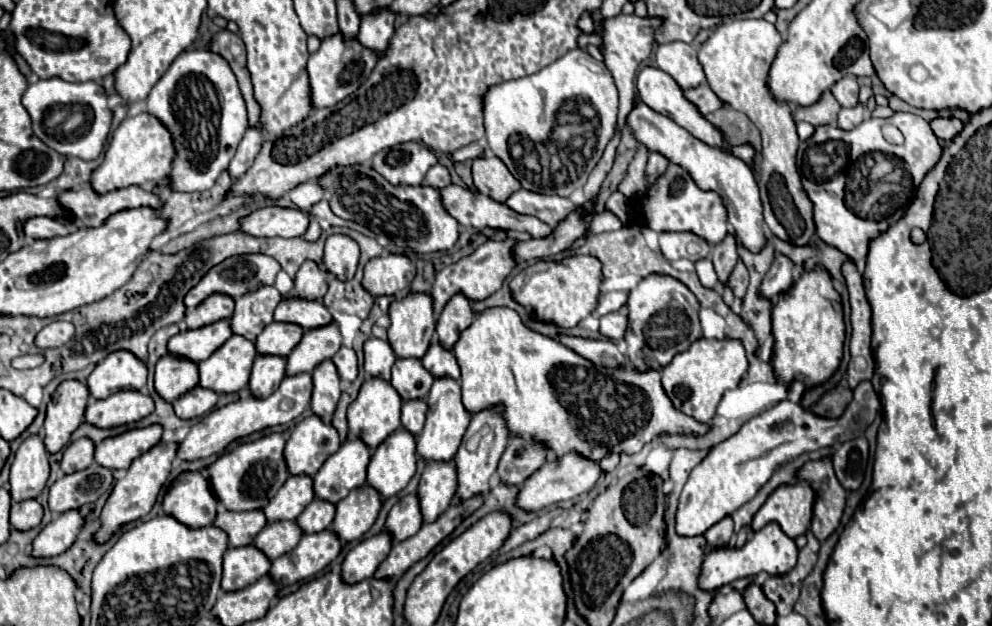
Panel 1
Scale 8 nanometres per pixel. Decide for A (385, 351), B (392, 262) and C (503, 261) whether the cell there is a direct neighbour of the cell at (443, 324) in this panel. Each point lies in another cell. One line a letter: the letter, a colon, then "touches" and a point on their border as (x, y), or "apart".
A: apart
B: apart
C: touches (451, 297)

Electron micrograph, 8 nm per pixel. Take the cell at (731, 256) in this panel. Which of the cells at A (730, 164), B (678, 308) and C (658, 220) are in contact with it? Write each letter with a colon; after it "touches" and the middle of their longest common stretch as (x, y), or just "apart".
A: touches (735, 237)
B: apart
C: touches (721, 239)

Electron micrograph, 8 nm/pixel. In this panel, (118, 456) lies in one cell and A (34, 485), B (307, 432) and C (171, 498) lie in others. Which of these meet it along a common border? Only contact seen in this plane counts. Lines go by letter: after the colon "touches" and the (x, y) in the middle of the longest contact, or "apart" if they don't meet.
A: apart
B: apart
C: apart

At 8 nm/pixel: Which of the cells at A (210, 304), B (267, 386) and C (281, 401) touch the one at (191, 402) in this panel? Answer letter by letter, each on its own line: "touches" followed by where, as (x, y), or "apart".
A: apart
B: apart
C: touches (207, 413)

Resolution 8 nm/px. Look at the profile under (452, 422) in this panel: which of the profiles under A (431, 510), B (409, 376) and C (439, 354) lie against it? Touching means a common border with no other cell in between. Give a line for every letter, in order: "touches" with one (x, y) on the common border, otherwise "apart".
A: touches (439, 460)
B: touches (430, 388)
C: touches (447, 375)

